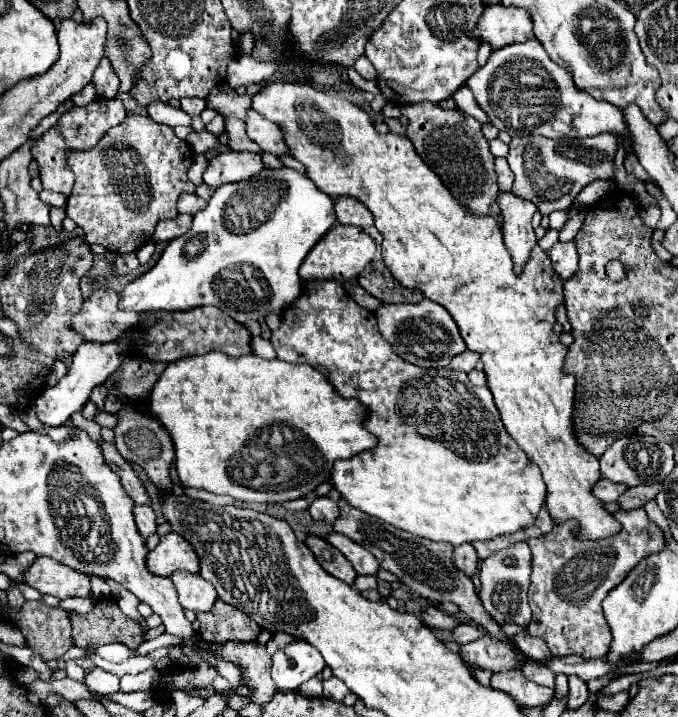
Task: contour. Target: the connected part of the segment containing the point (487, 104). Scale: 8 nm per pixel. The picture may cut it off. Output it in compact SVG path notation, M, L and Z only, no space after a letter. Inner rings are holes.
M526 40L520 44L508 44L490 54L486 66L482 66L466 86L472 90L478 106L488 114L490 122L508 132L510 136L546 136L546 138L588 138L602 132L614 132L625 140L624 167L628 174L649 182L649 176L636 155L629 150L626 122L620 108L596 100L572 82L572 74L552 62L538 40Z

